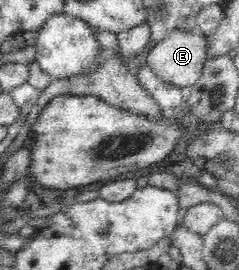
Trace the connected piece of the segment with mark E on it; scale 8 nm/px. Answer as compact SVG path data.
M177 29L165 34L165 38L161 42L157 42L154 47L151 47L146 64L163 82L186 90L201 76L207 58L207 48L207 36L203 35L200 30L182 31Z

